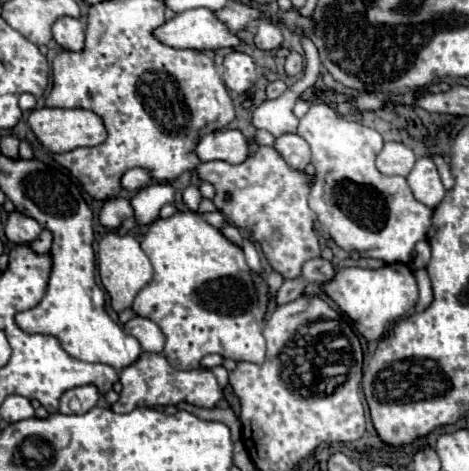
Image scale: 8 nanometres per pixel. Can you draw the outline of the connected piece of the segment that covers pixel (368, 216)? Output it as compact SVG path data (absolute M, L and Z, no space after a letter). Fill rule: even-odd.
M310 104L308 114L300 118L298 134L310 144L316 168L310 208L328 228L332 240L346 252L376 250L376 258L388 264L408 264L414 244L426 238L432 210L414 198L406 178L384 176L376 170L374 160L382 150L382 136L368 126L340 118L324 104Z

